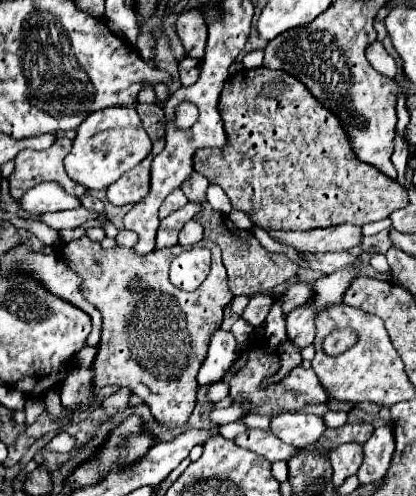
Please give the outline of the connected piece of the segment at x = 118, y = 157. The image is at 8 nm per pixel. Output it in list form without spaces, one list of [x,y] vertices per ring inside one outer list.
[[[134,106],[104,108],[96,114],[90,114],[90,118],[80,124],[80,130],[76,130],[72,150],[64,158],[66,174],[88,190],[106,190],[124,172],[140,164],[150,154],[150,150],[152,142],[144,128],[140,126],[140,118]]]

